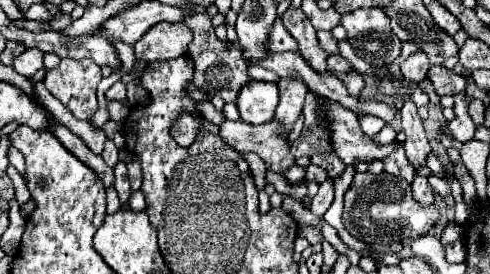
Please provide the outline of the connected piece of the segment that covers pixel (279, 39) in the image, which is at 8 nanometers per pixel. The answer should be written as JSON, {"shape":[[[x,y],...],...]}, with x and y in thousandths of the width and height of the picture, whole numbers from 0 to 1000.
{"shape":[[[576,73],[559,80],[559,109],[551,109],[551,182],[555,190],[584,190],[584,182],[608,182],[604,146],[584,124],[584,102],[576,95]]]}

